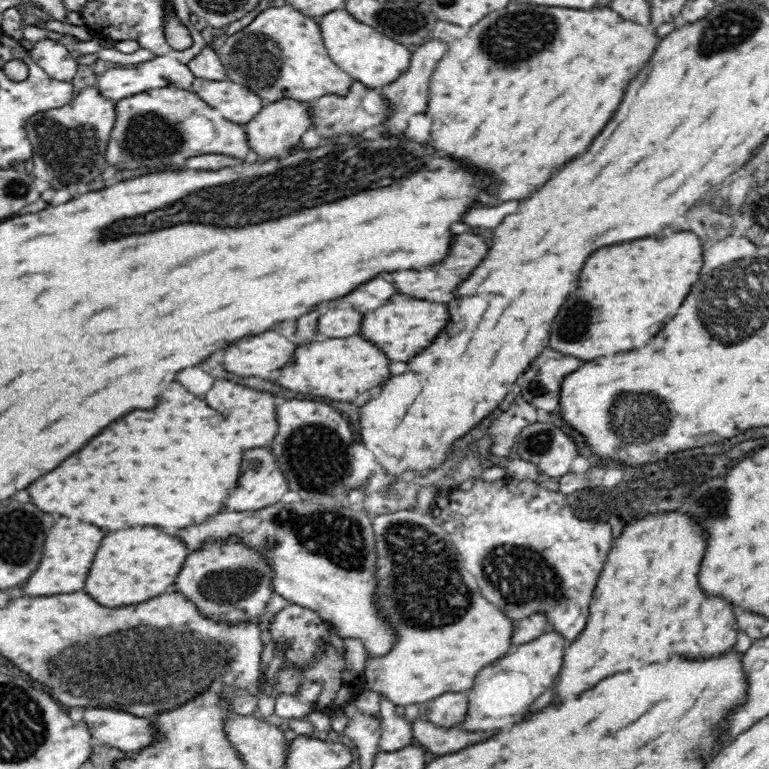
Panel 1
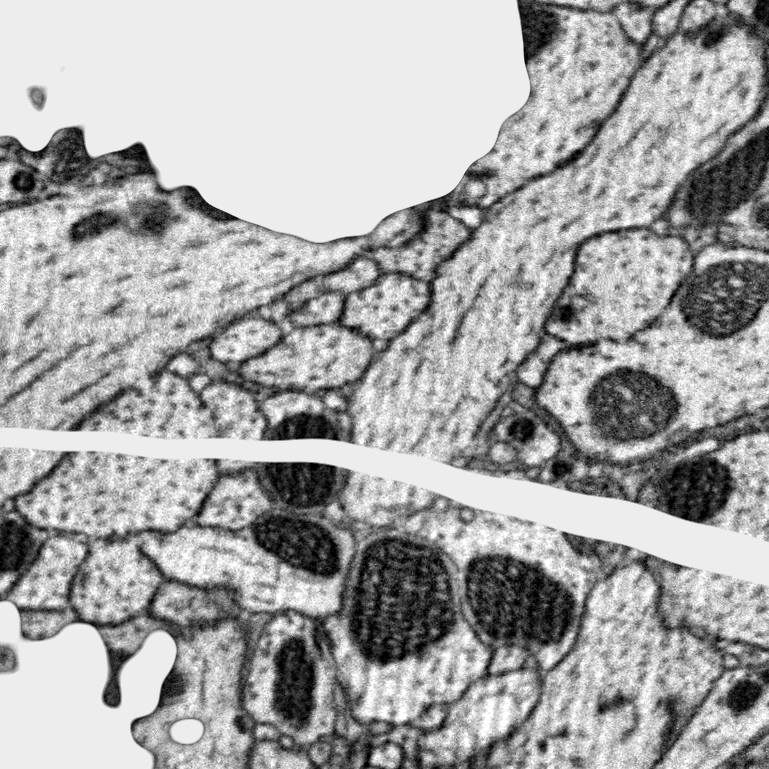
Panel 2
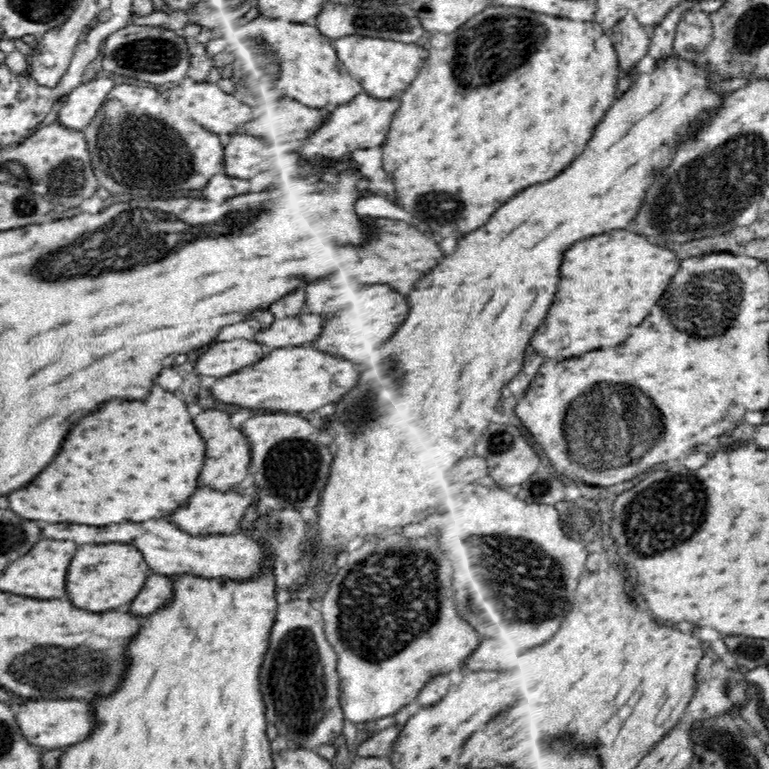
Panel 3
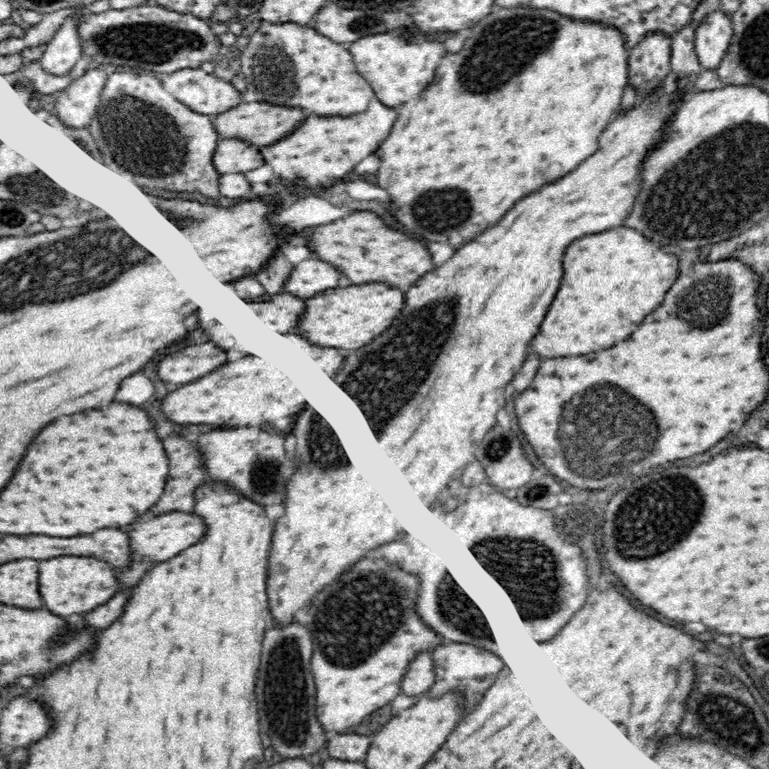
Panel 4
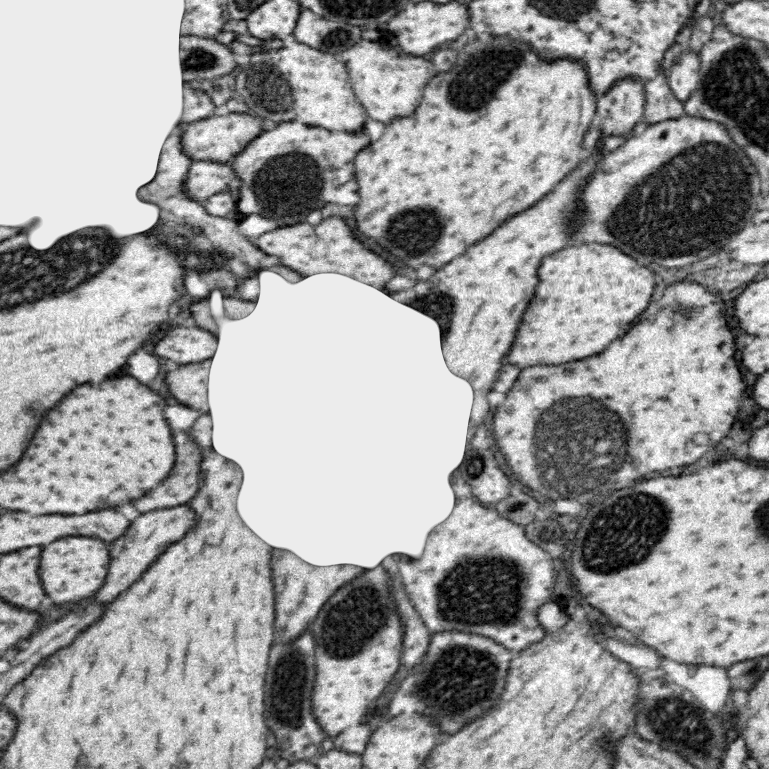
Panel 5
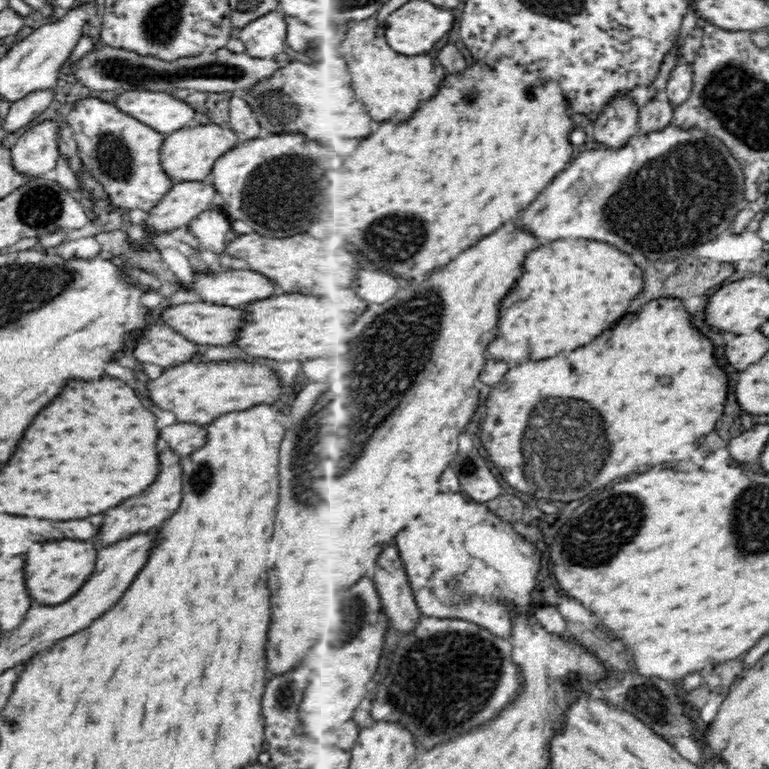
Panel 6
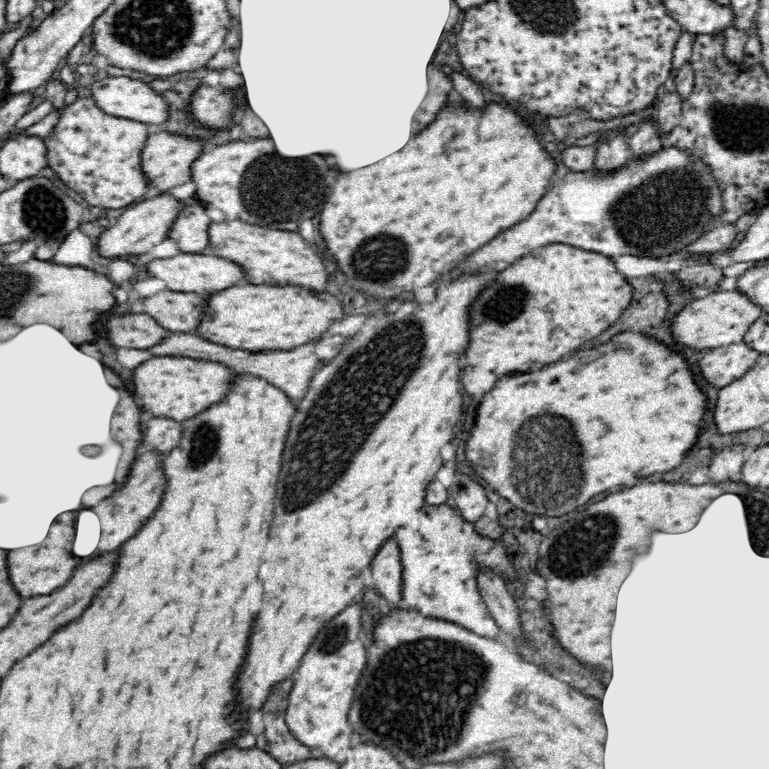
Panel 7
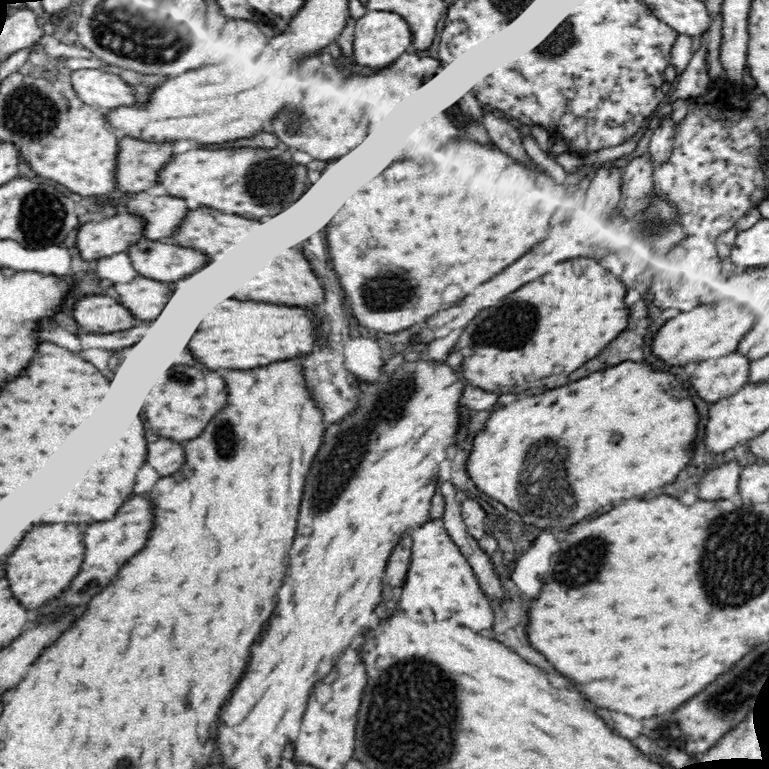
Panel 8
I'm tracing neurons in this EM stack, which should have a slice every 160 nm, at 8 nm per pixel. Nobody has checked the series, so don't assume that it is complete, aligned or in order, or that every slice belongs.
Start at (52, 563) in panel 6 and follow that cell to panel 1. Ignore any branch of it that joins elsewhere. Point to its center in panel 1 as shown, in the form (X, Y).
(137, 564)

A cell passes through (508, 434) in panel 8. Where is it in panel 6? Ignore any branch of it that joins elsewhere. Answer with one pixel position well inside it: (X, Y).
(647, 392)

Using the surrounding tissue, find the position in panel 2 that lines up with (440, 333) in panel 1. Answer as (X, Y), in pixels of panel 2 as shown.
(443, 312)

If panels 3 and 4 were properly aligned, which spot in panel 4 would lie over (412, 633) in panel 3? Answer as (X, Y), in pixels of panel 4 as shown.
(401, 636)

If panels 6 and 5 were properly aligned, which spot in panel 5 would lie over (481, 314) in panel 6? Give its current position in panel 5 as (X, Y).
(481, 322)

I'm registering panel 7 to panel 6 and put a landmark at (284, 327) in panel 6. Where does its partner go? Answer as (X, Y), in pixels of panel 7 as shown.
(284, 319)

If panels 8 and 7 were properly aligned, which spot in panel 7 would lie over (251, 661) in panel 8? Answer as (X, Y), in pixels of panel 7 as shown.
(229, 641)

